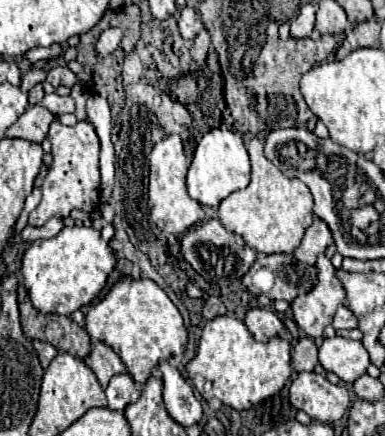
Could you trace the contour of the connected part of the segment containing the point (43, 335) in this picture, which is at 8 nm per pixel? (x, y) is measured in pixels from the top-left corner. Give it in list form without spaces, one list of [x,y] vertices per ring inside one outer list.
[[[24,286],[18,288],[18,304],[20,304],[22,332],[26,338],[48,342],[54,348],[66,350],[78,358],[86,358],[90,354],[92,342],[88,332],[68,316],[40,314],[32,306]]]

